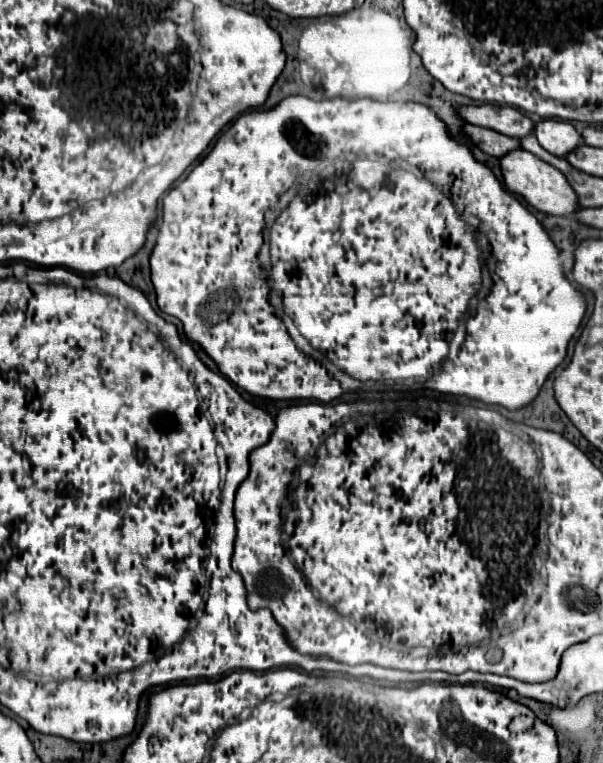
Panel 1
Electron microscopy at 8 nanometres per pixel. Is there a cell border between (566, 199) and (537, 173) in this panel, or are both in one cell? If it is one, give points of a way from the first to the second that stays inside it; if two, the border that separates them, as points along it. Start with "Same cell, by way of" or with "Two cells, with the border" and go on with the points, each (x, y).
Same cell, by way of (544, 195)

